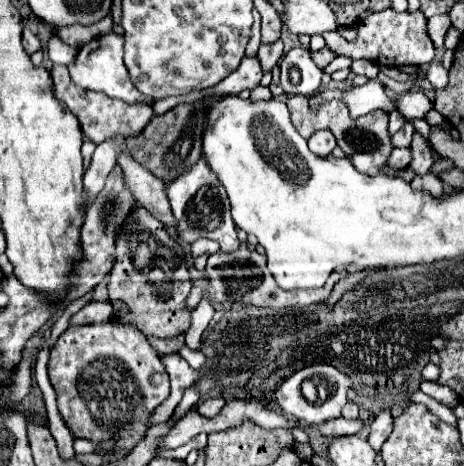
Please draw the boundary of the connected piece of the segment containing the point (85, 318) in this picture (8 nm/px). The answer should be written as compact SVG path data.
M90 302L70 318L70 324L92 324L92 322L106 320L112 314L114 312L112 312L112 306L108 302L106 304L104 302Z

